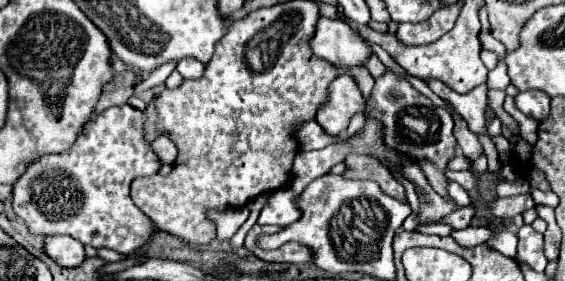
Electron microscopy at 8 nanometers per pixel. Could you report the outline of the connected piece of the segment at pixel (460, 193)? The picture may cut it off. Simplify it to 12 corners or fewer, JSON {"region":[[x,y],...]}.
{"region":[[449,182],[451,198],[457,206],[471,204],[469,194],[457,182]]}

